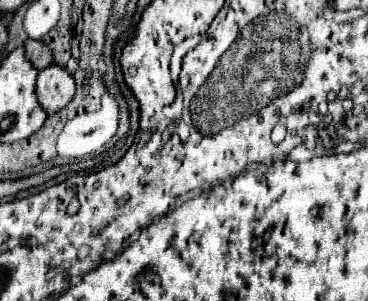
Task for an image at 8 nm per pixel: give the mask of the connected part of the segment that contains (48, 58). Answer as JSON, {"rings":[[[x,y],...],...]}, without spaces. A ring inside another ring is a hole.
{"rings":[[[27,39],[25,41],[25,53],[27,59],[41,71],[49,65],[53,65],[53,53],[51,49],[43,43],[43,41],[35,41],[35,39]]]}

